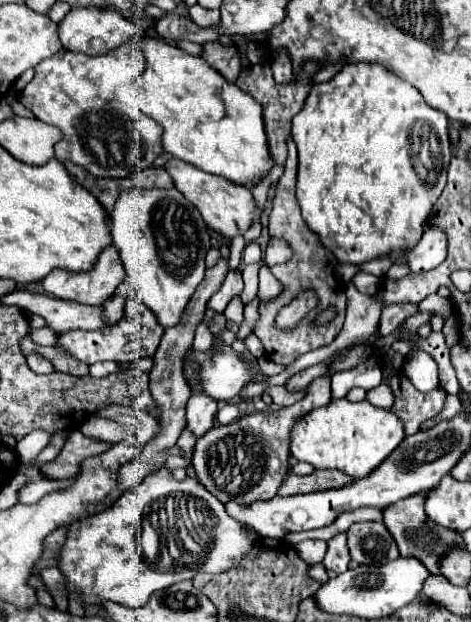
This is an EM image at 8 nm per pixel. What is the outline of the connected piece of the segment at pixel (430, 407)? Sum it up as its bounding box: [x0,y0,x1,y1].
[392,380,448,434]

